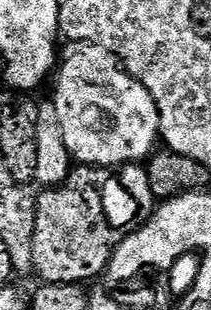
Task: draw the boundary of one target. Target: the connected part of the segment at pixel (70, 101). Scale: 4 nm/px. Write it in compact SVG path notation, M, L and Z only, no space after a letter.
M72 41L66 42L60 48L59 51L59 70L56 72L57 75L57 92L51 96L51 102L57 111L57 124L59 129L63 133L63 145L67 145L70 156L78 164L87 167L108 167L110 169L116 169L124 167L127 163L135 163L138 165L144 164L146 160L150 158L158 150L159 147L159 132L161 129L161 114L157 111L157 103L153 99L153 94L145 88L141 82L133 78L128 71L124 70L122 64L117 58L113 56L107 49L103 49L99 45L94 43L74 43Z

